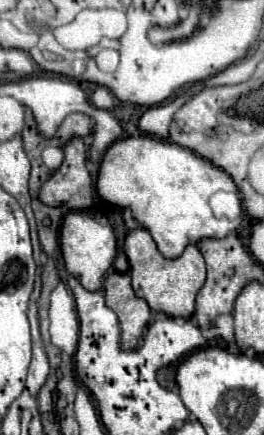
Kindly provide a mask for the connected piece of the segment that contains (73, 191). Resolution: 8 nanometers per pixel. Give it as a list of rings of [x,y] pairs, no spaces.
[[[71,138],[63,148],[65,160],[57,172],[41,186],[39,200],[47,206],[65,206],[67,210],[87,210],[95,204],[91,174],[85,168],[87,148],[81,138]]]

